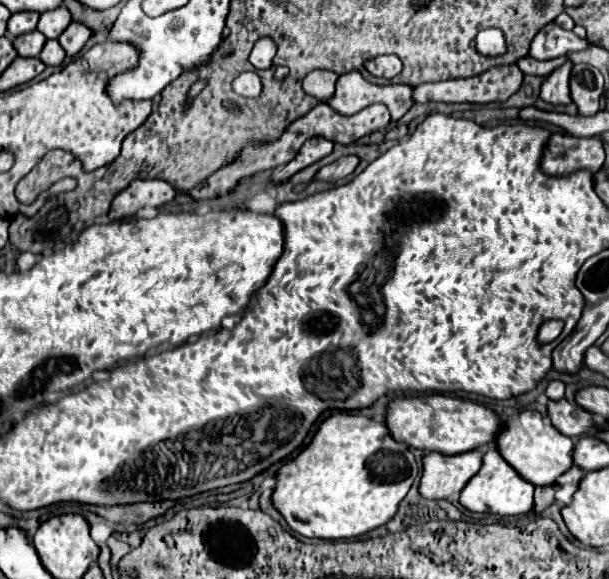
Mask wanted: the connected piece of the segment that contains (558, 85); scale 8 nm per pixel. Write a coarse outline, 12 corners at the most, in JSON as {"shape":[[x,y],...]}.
{"shape":[[567,60],[545,76],[541,98],[549,104],[569,104]]}

